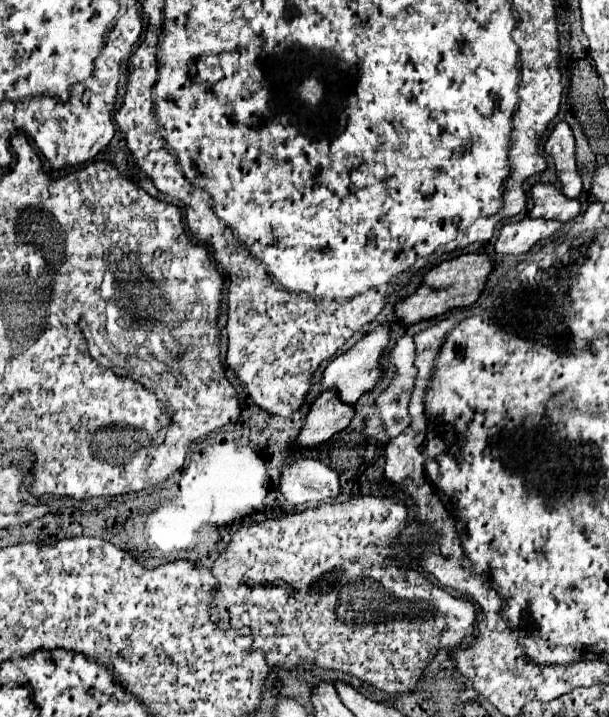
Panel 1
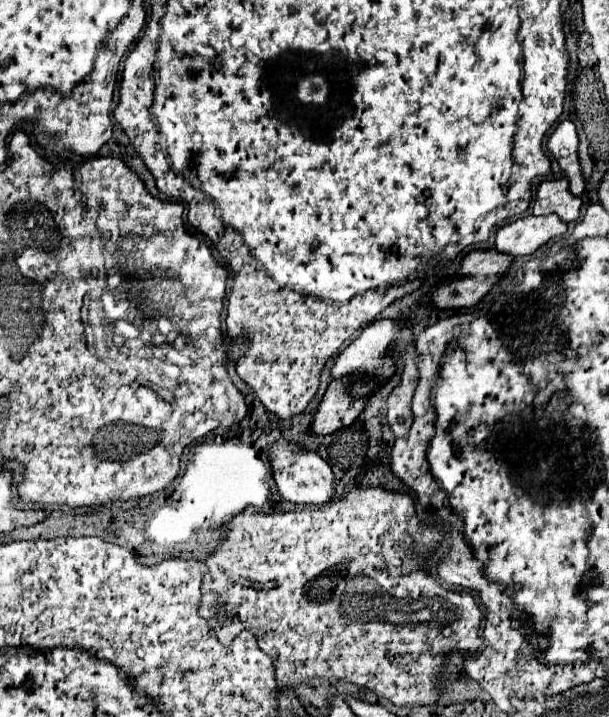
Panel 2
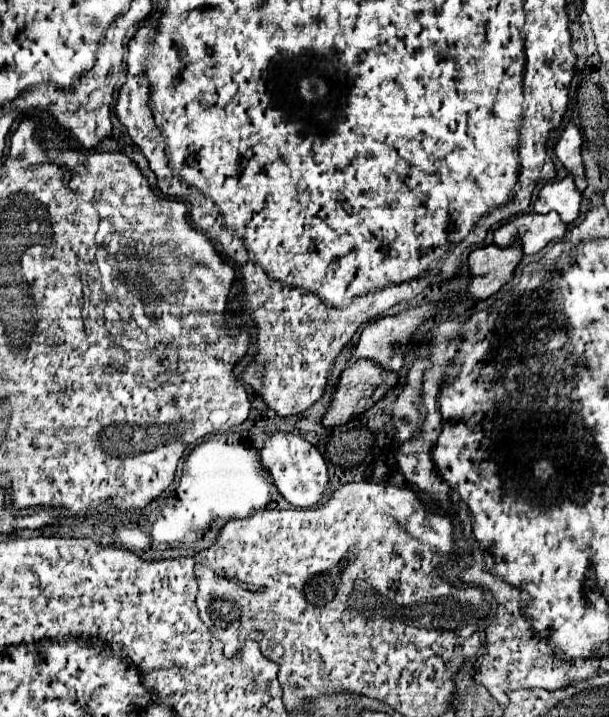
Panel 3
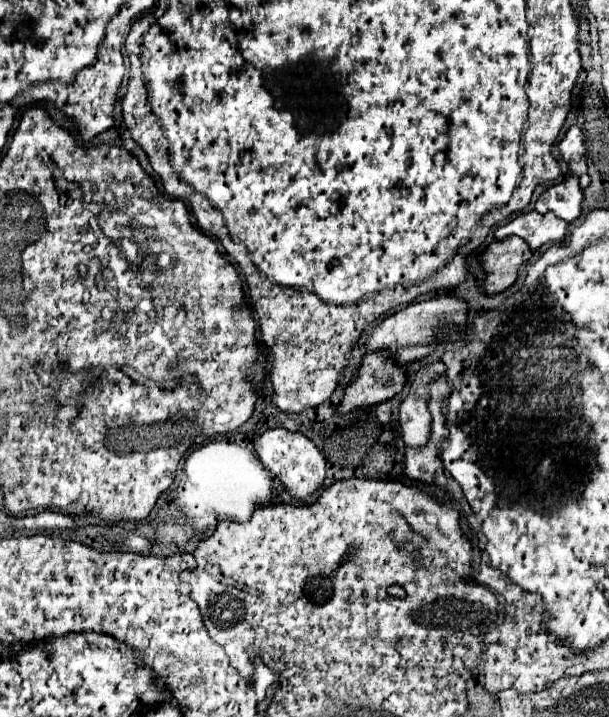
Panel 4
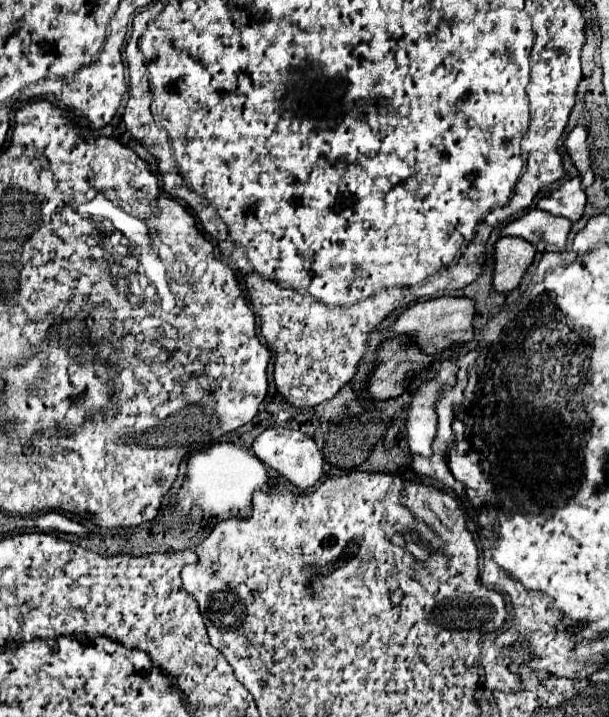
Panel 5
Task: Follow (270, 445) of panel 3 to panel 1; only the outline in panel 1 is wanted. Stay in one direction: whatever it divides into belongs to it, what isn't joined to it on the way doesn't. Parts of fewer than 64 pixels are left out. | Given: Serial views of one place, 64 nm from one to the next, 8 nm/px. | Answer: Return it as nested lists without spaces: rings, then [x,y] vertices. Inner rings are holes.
[[[300,458],[282,470],[280,490],[292,504],[320,502],[336,498],[342,492],[338,474],[320,460]]]

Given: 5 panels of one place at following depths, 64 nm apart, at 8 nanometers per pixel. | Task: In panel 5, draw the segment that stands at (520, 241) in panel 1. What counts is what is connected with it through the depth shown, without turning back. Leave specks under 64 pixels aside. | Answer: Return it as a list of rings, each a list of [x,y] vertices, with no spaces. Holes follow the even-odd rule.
[[[532,208],[518,220],[512,220],[510,224],[500,228],[500,236],[508,236],[508,234],[520,236],[534,246],[542,240],[542,242],[556,244],[558,248],[566,246],[568,232],[570,232],[570,222],[566,218],[554,216],[550,212],[542,212],[536,208]]]

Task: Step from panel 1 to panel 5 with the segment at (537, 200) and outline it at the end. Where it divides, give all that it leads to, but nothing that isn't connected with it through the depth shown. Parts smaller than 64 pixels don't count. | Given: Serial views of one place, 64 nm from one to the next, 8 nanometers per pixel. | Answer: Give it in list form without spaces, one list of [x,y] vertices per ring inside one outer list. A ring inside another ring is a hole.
[[[574,176],[570,180],[566,180],[560,188],[556,188],[550,194],[544,194],[536,208],[550,212],[554,216],[562,216],[568,218],[572,222],[580,220],[584,214],[584,206],[586,206],[586,194],[582,192],[580,186],[580,176]]]

